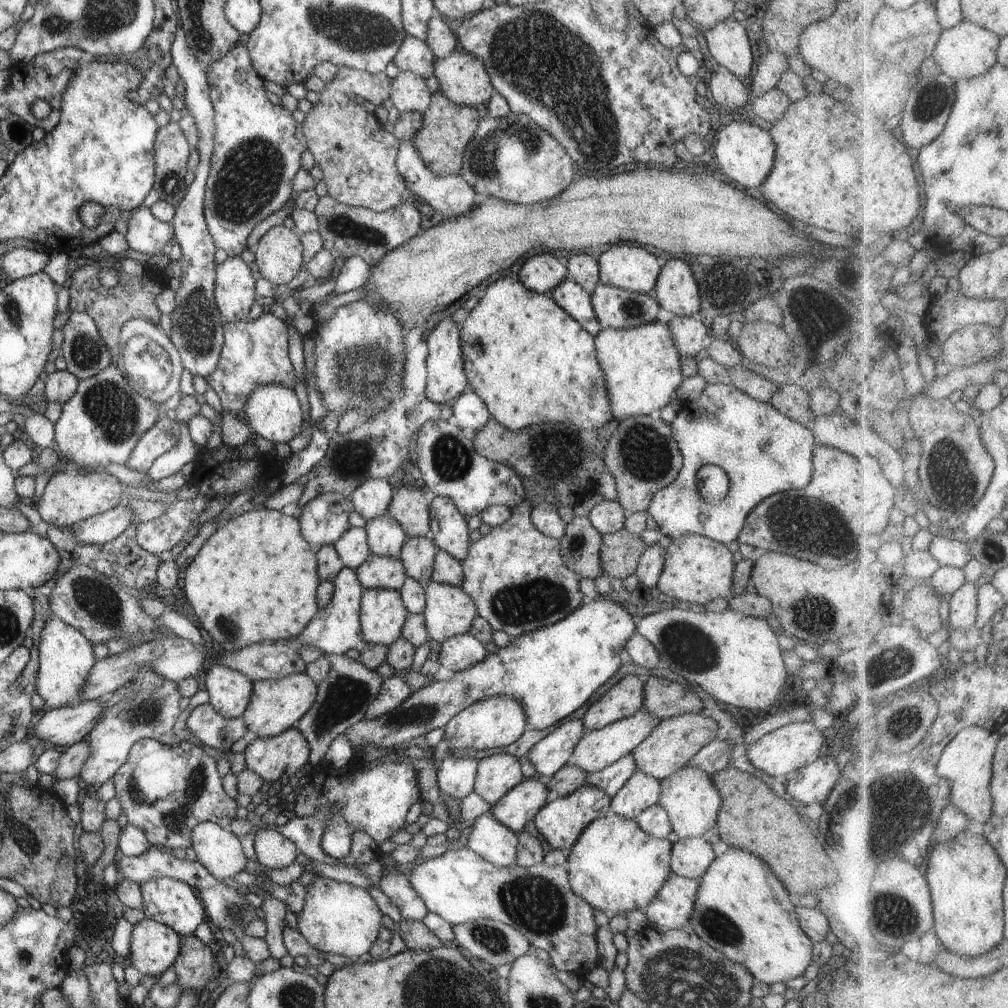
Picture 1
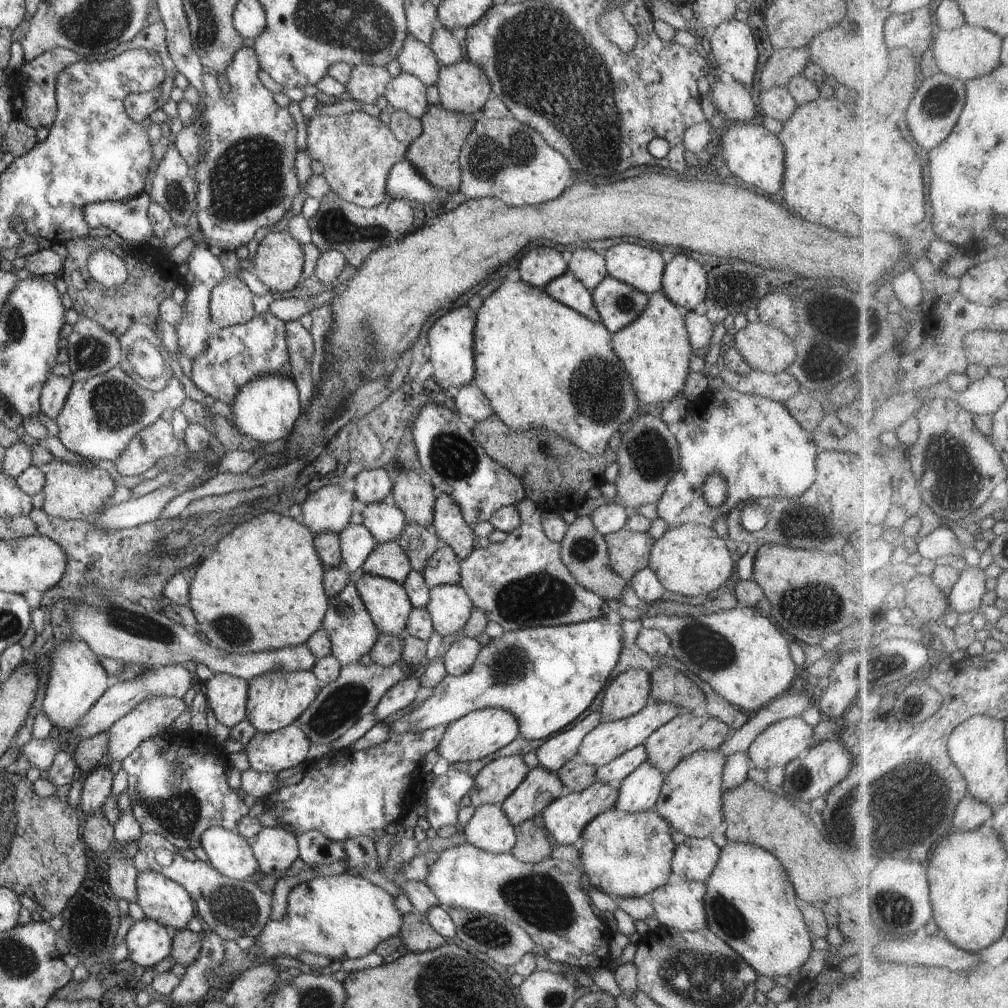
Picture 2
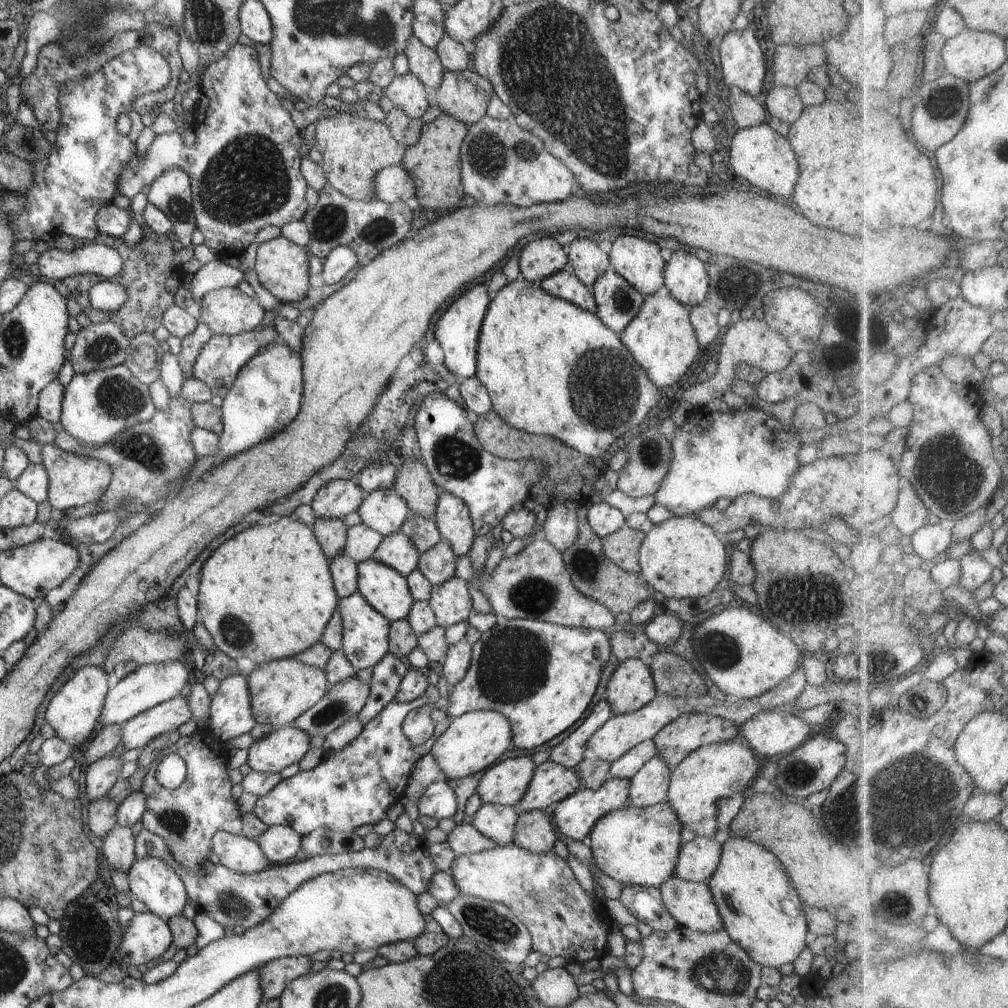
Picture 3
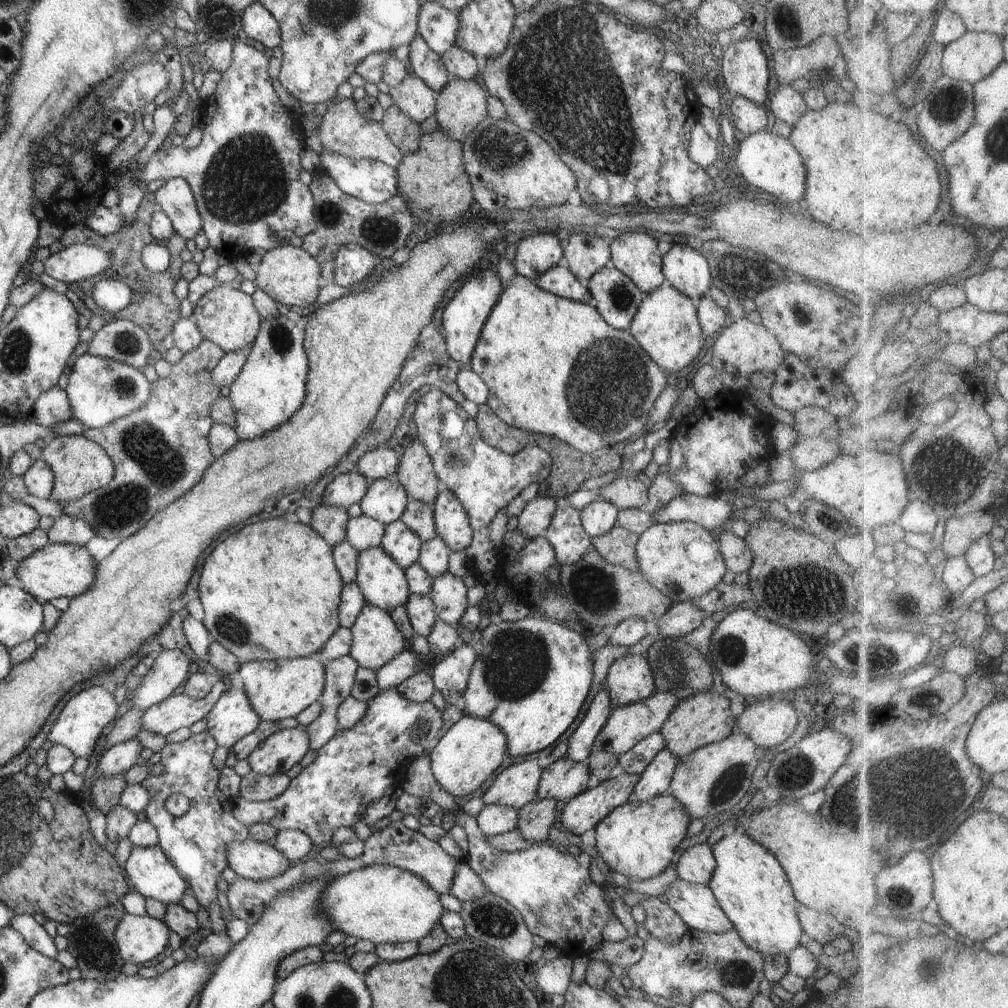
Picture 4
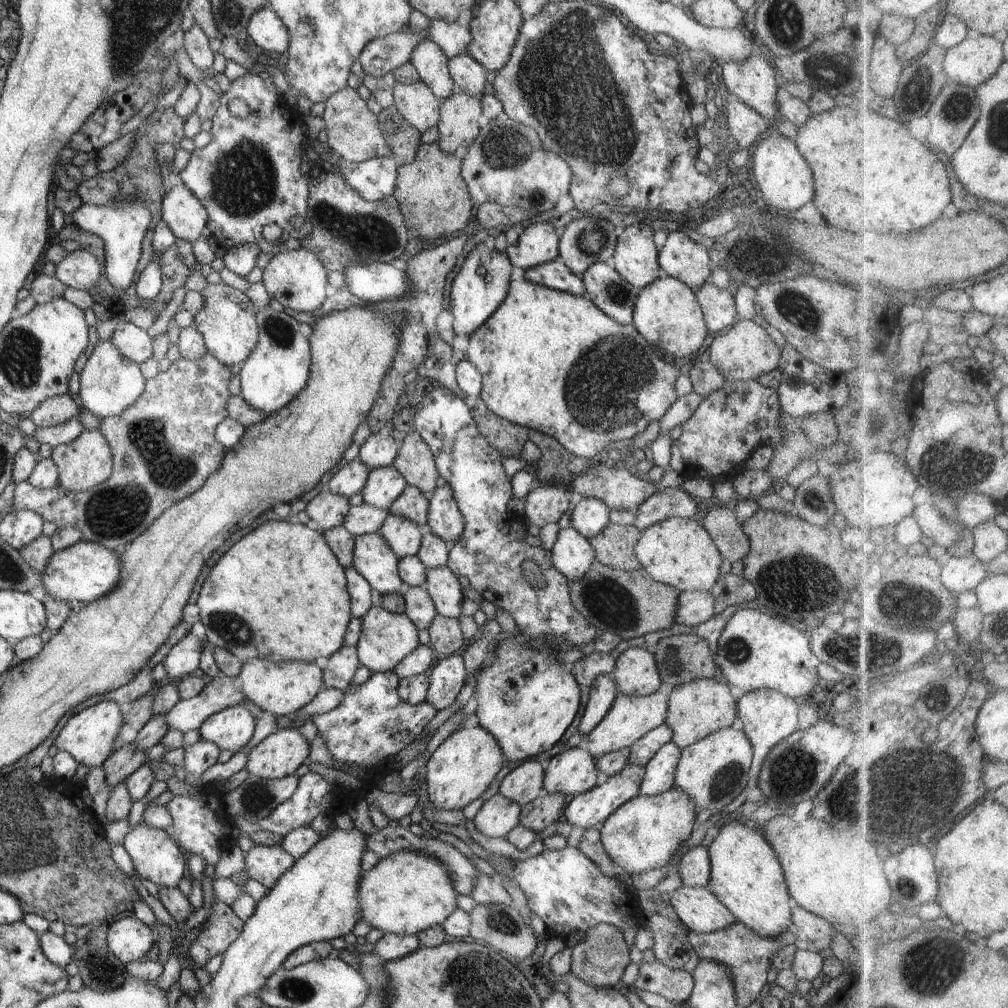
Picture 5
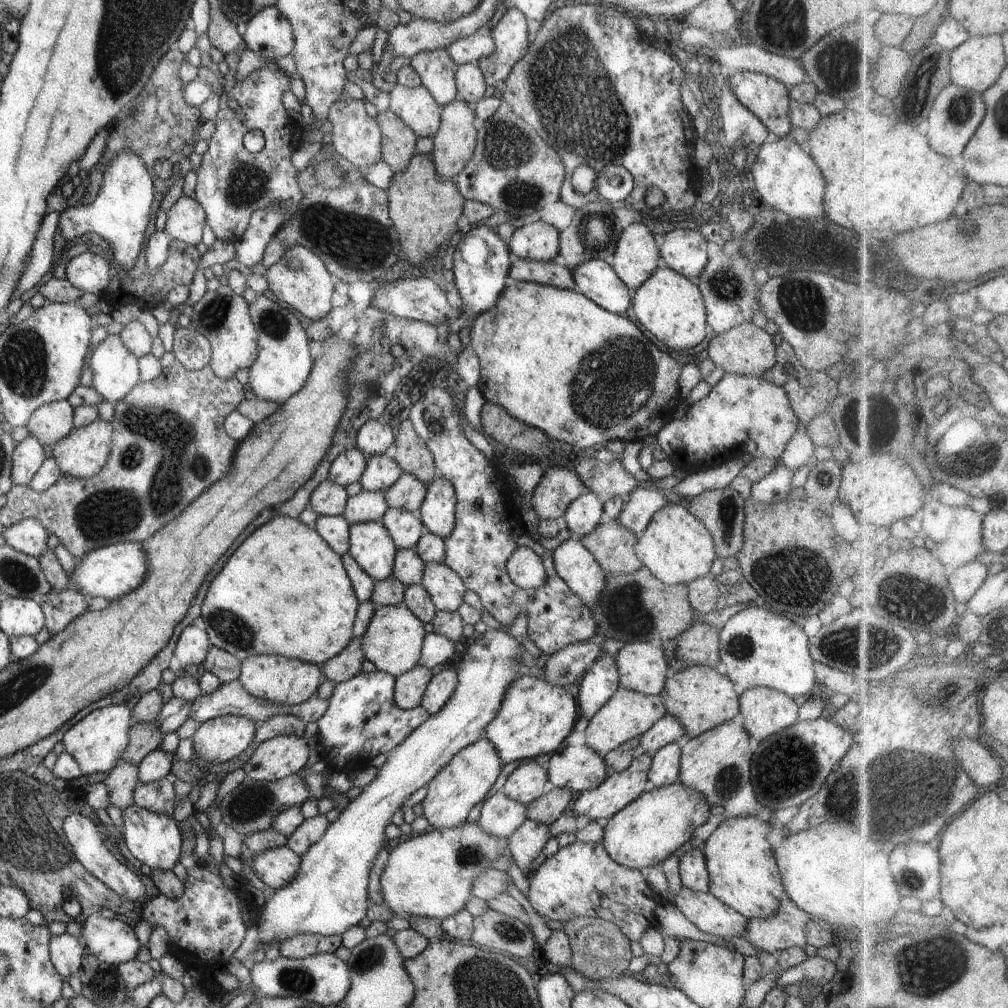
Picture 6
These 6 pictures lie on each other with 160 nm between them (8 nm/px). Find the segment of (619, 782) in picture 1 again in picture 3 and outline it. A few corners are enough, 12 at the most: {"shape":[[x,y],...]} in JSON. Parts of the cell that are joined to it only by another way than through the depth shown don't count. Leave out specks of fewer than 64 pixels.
{"shape":[[654,739],[610,763],[611,778],[631,779],[653,756]]}

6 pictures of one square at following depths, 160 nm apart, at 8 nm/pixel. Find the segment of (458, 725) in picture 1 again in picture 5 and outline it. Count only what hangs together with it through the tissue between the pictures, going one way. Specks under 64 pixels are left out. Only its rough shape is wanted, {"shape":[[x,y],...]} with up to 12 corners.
{"shape":[[482,727],[456,730],[424,767],[429,802],[463,810],[505,762]]}

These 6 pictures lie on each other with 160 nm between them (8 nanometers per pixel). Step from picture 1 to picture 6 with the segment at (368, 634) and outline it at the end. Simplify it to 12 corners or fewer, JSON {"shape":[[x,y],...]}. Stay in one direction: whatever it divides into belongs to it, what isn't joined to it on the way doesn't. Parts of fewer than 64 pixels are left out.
{"shape":[[378,521],[349,526],[349,553],[375,581],[397,546]]}

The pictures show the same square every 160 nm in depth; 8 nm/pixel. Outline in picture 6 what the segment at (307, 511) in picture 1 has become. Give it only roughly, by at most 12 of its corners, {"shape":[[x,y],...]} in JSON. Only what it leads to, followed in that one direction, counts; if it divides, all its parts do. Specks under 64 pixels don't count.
{"shape":[[357,446],[331,463],[328,480],[343,487],[359,481],[367,457]]}

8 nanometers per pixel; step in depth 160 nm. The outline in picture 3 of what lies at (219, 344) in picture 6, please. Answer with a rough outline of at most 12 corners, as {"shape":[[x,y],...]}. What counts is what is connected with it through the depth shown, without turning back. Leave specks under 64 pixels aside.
{"shape":[[238,287],[206,293],[198,322],[214,335],[241,335],[264,320]]}

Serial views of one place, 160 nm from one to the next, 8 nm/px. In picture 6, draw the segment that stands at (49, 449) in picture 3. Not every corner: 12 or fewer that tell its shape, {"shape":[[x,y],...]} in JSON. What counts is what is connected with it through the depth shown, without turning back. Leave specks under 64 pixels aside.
{"shape":[[100,416],[53,446],[61,474],[87,479],[107,464],[113,424]]}

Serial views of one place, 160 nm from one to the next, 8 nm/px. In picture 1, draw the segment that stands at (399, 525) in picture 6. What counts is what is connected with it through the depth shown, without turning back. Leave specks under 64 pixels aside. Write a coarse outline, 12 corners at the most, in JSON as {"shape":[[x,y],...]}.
{"shape":[[372,552],[355,571],[365,589],[398,591],[408,577],[398,557]]}

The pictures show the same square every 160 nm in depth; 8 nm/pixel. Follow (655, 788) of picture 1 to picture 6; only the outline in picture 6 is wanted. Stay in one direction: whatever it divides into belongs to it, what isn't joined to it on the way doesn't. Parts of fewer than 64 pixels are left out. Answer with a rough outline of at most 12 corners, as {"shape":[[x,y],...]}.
{"shape":[[670,743],[651,758],[649,788],[679,778],[681,743]]}

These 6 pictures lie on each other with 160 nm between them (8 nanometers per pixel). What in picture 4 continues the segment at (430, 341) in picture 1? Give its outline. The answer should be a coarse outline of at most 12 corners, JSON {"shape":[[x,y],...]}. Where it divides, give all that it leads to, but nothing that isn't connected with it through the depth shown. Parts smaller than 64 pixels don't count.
{"shape":[[472,272],[446,305],[446,352],[468,366],[503,288]]}

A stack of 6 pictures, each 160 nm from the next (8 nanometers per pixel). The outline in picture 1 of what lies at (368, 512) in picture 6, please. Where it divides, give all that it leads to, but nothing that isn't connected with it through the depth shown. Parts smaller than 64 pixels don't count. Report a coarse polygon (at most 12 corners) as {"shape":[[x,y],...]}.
{"shape":[[350,527],[336,542],[345,567],[355,570],[370,556],[364,527]]}

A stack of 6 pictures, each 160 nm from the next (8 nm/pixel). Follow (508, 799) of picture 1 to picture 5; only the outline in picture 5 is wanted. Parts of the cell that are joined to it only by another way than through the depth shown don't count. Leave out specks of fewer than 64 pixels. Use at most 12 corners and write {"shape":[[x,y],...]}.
{"shape":[[583,746],[548,762],[543,793],[575,797],[598,784]]}

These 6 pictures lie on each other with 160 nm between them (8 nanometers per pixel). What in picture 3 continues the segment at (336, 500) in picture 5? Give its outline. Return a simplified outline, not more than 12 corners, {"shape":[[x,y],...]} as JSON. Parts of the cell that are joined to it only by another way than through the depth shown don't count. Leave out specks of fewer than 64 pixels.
{"shape":[[317,517],[312,528],[330,560],[345,553],[343,519]]}

